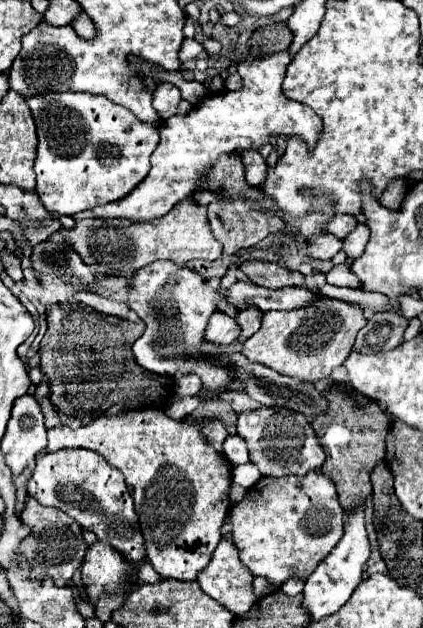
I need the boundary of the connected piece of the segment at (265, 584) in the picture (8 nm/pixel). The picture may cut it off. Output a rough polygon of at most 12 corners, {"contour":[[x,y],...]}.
{"contour":[[254,578],[254,594],[258,598],[276,588],[266,578]]}

